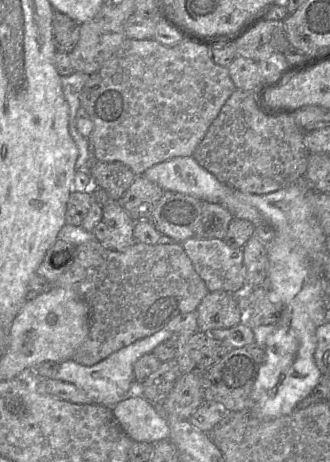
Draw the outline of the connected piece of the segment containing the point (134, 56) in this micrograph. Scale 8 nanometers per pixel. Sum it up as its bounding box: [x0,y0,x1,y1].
[80,38,235,176]

